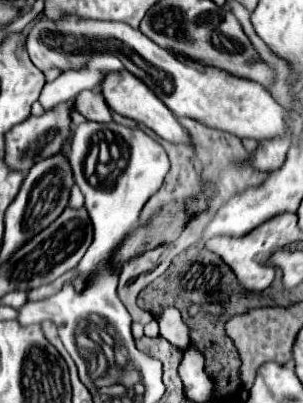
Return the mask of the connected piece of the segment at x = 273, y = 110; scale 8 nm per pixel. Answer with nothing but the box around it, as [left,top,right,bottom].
[26,16,286,140]

